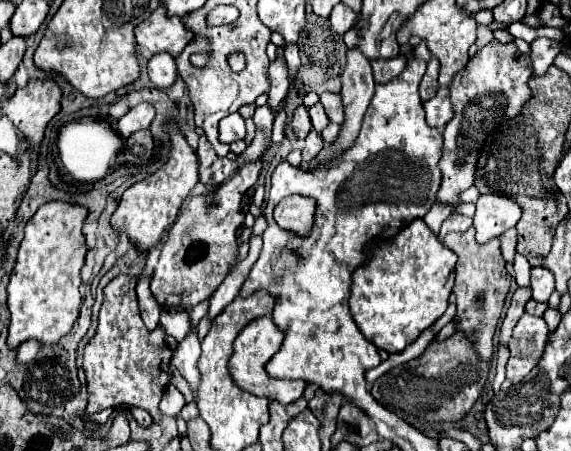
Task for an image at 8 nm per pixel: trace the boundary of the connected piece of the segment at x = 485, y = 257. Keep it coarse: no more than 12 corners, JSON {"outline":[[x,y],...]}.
{"outline":[[473,227],[441,243],[455,265],[457,331],[491,361],[511,285],[499,239]]}

